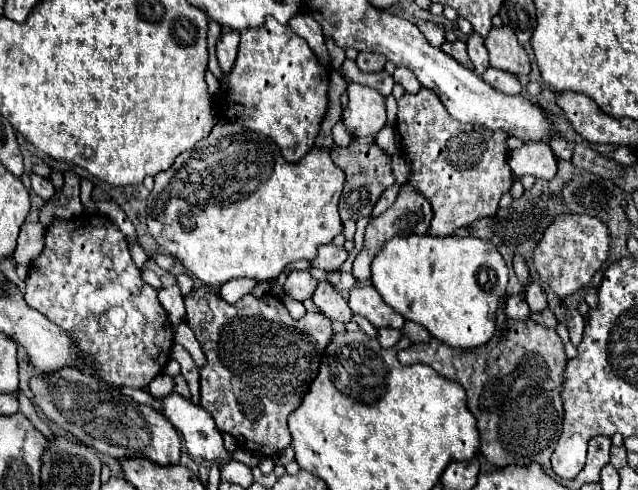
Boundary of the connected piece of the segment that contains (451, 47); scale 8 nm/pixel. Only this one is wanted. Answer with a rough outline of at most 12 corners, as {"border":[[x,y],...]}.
{"border":[[456,40],[452,44],[444,42],[442,50],[456,58],[466,68],[474,68],[468,52],[466,42]]}

